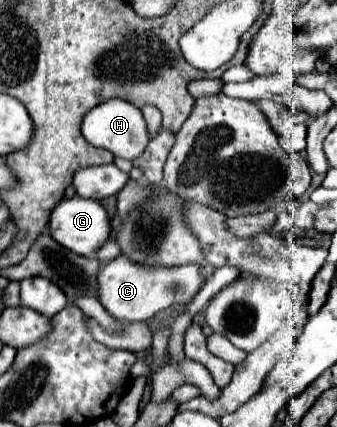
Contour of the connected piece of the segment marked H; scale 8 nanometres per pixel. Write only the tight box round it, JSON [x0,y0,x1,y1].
[82,98,148,160]

